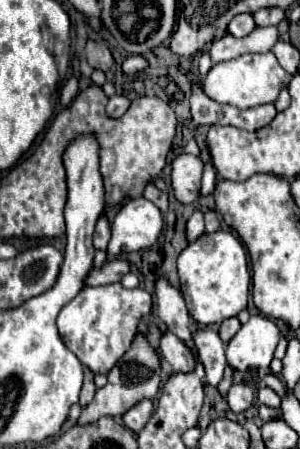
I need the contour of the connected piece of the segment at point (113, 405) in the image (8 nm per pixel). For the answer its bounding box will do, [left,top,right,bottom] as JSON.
[78,332,162,424]

